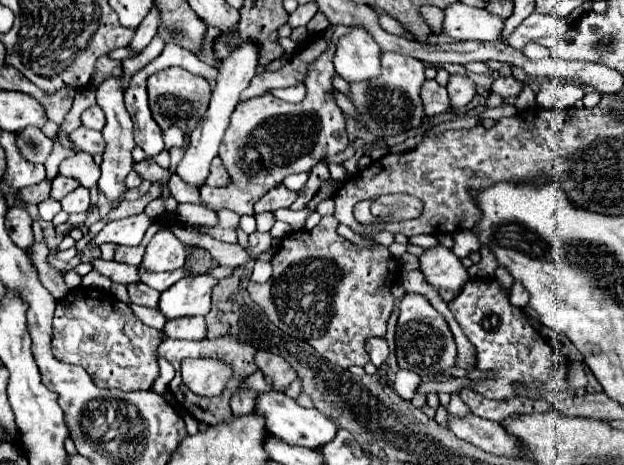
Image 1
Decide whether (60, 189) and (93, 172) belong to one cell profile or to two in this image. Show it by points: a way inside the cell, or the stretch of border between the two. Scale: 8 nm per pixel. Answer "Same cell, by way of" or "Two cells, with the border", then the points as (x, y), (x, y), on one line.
Two cells, with the border (59, 175), (75, 178), (75, 181), (79, 181), (79, 185)

